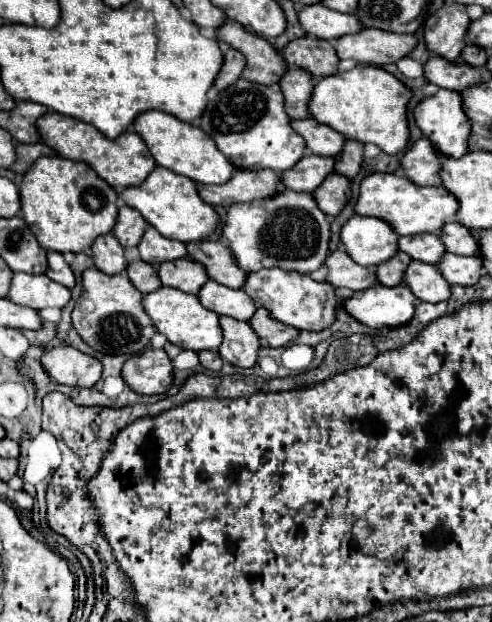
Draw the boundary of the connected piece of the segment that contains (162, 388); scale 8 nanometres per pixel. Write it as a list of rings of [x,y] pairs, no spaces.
[[[147,349],[127,359],[121,377],[139,395],[163,395],[173,383],[173,365],[163,349]]]

